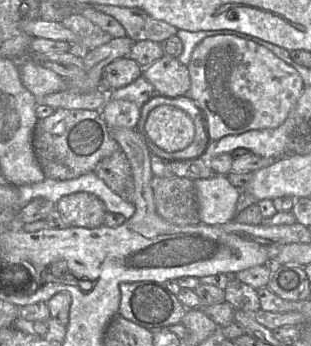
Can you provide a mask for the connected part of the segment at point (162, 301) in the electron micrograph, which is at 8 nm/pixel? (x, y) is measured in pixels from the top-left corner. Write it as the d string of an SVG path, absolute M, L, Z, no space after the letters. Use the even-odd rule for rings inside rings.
M125 282L120 284L118 315L148 330L181 324L188 312L166 282Z

